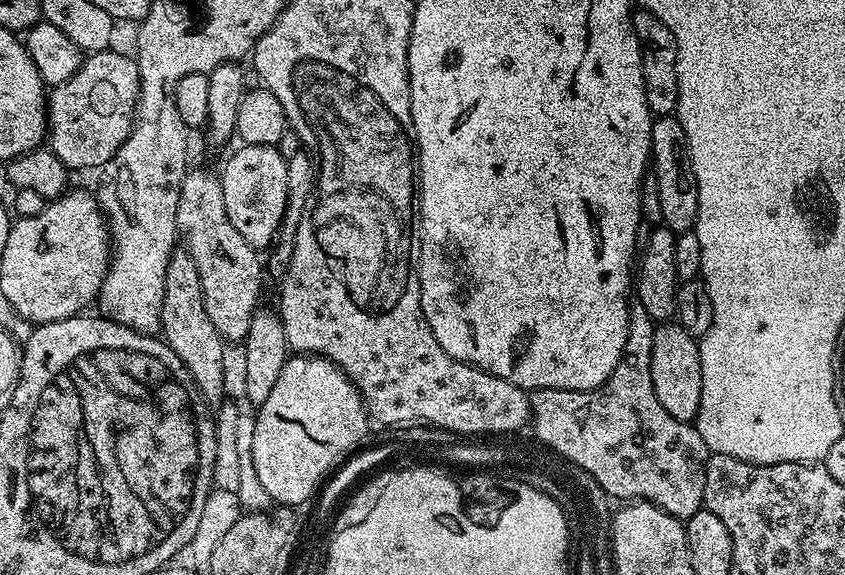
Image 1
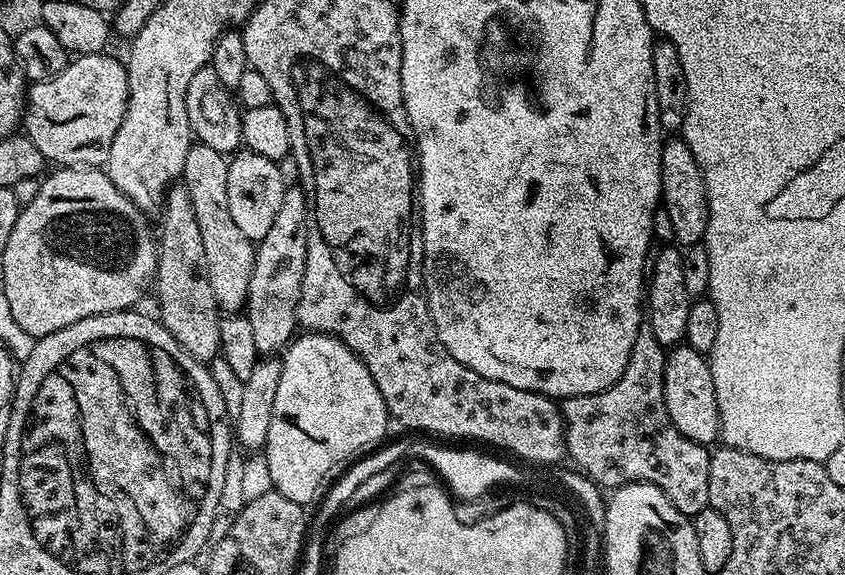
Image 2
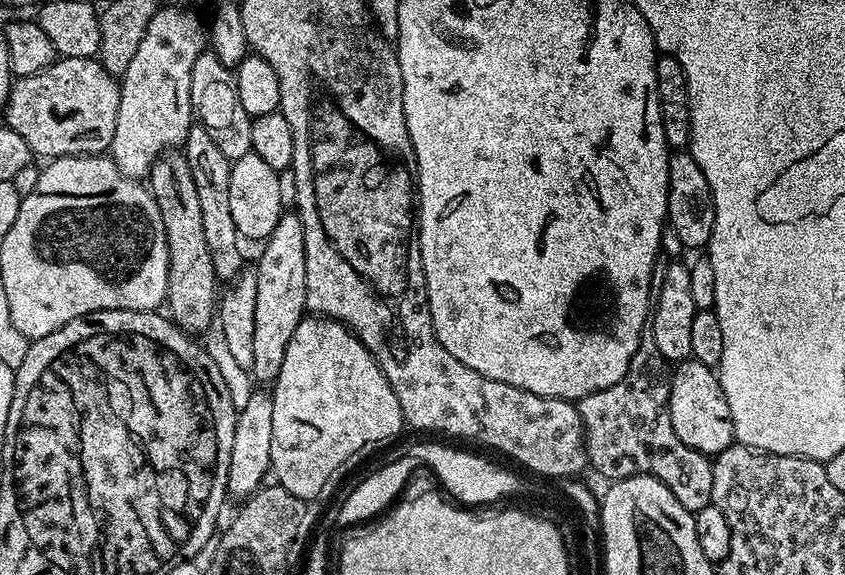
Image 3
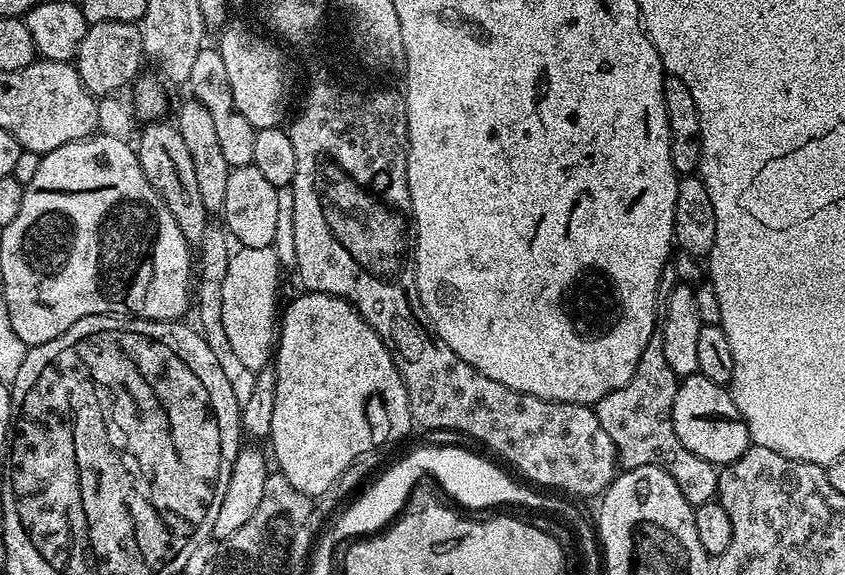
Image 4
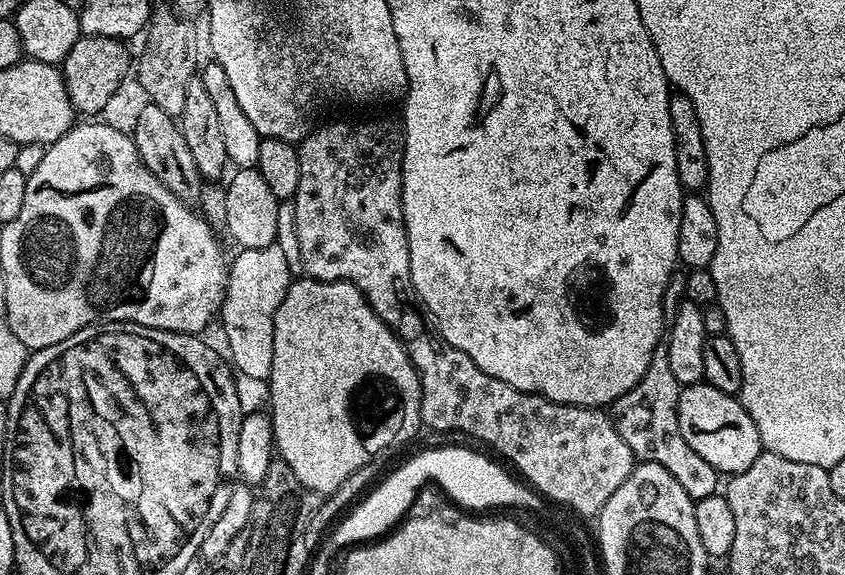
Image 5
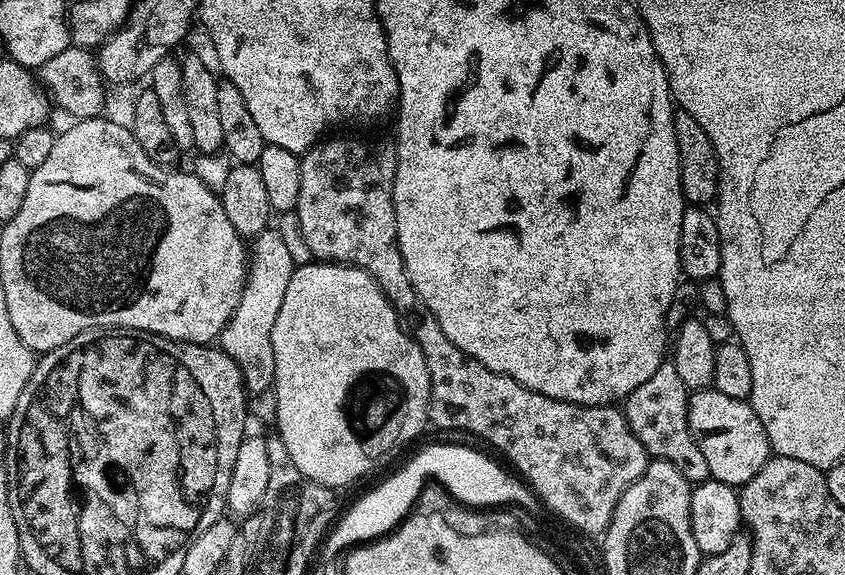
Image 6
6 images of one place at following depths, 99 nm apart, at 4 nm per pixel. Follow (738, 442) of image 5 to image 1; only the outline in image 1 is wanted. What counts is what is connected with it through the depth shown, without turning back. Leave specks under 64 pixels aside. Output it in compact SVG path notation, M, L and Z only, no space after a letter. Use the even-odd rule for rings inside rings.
M664 322L657 327L654 338L652 339L652 357L650 358L650 378L654 378L654 394L658 394L658 402L662 402L662 406L669 414L674 414L676 420L683 420L685 422L695 421L698 414L698 406L702 402L702 362L700 361L700 345L697 337L689 334L688 331L678 322Z

